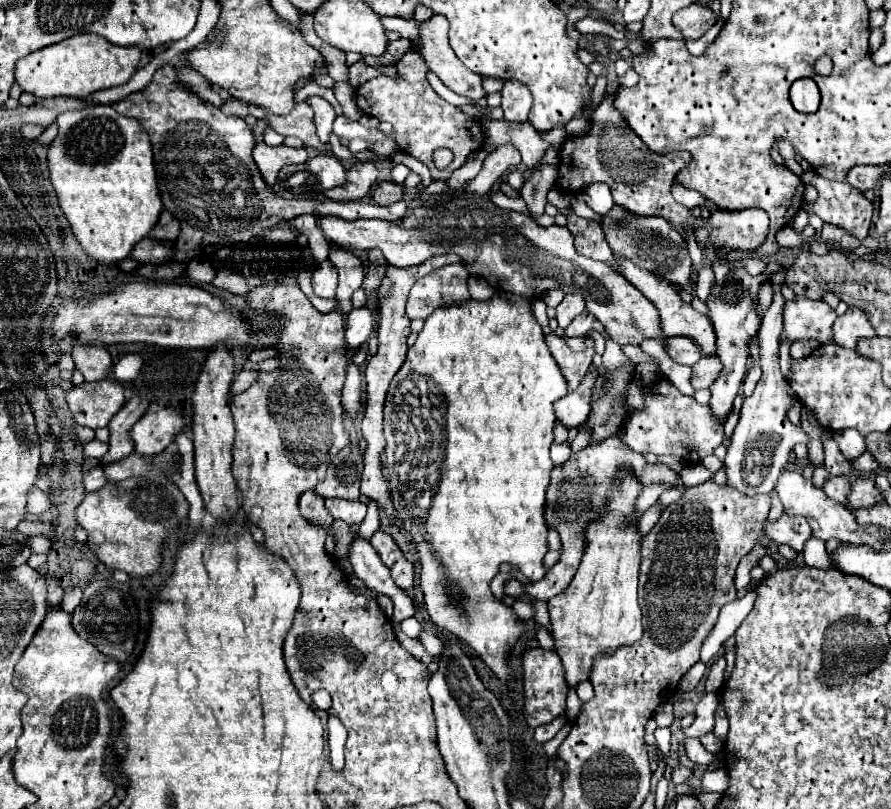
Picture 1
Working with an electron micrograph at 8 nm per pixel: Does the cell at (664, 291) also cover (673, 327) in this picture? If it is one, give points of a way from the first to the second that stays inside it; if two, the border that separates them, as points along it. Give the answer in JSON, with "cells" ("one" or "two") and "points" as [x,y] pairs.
{"cells":"one","points":[[672,322]]}

